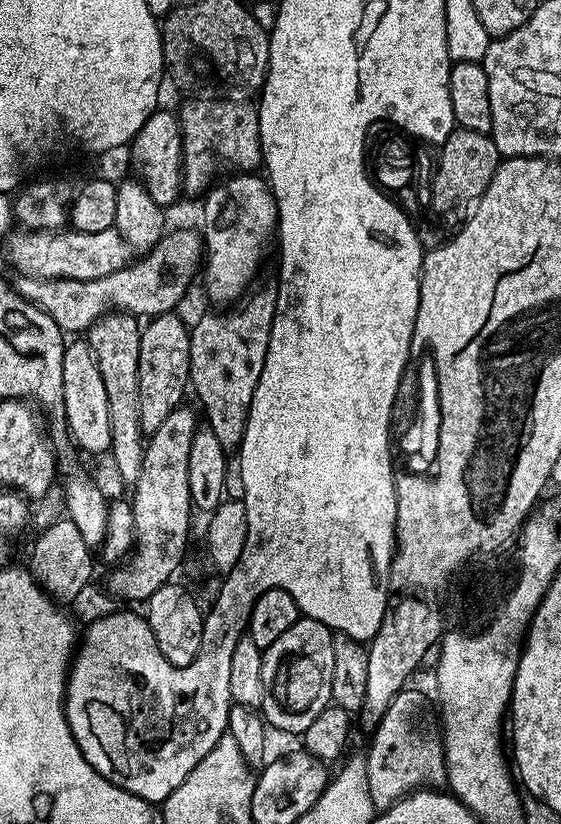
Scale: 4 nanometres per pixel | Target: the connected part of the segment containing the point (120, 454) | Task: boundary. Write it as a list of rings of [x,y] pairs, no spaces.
[[[109,312],[107,316],[101,316],[86,333],[86,339],[94,358],[98,362],[98,370],[102,373],[102,383],[106,386],[106,406],[110,406],[110,457],[116,463],[116,472],[128,483],[135,485],[136,479],[142,474],[142,458],[144,457],[144,445],[146,434],[140,428],[138,418],[138,346],[140,345],[140,333],[142,324],[137,317],[129,316],[126,312]]]

